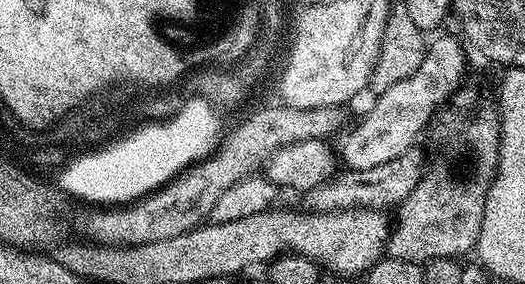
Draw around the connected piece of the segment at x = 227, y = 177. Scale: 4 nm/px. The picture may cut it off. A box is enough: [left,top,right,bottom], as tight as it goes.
[79,104,343,246]

